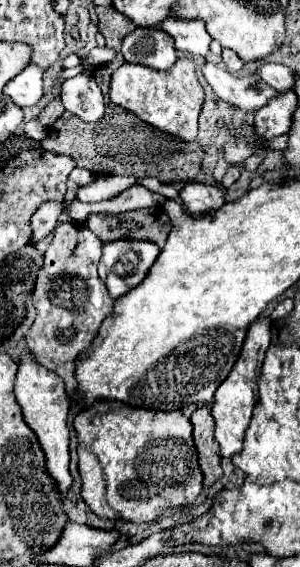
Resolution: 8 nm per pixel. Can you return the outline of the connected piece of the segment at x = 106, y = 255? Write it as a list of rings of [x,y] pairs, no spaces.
[[[111,241],[111,245],[103,245],[103,255],[99,261],[99,277],[105,281],[109,295],[113,299],[125,295],[129,289],[137,287],[143,277],[147,275],[149,267],[153,265],[153,261],[159,255],[159,245],[155,245],[153,241]]]

